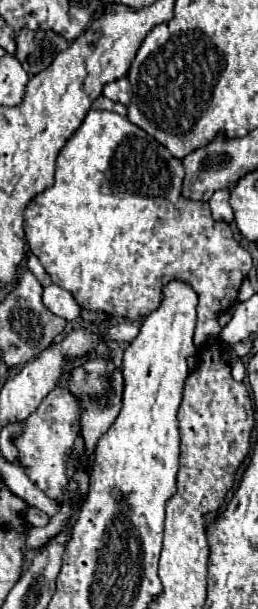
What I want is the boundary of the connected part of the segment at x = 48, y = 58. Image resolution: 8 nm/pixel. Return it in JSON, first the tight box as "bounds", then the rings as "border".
{"bounds":[17,29,69,77],"border":[[[23,29],[17,37],[17,59],[19,63],[23,65],[25,71],[29,71],[29,77],[41,73],[43,69],[47,69],[55,55],[63,49],[67,49],[69,43],[53,33],[53,31],[29,31],[29,29]]]}

